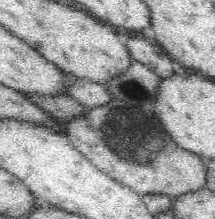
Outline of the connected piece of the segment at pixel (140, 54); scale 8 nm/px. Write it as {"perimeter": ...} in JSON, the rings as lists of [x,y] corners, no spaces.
{"perimeter":[[[132,35],[128,39],[127,47],[135,60],[155,69],[165,80],[183,71],[182,66],[158,43],[149,43],[141,36]]]}

